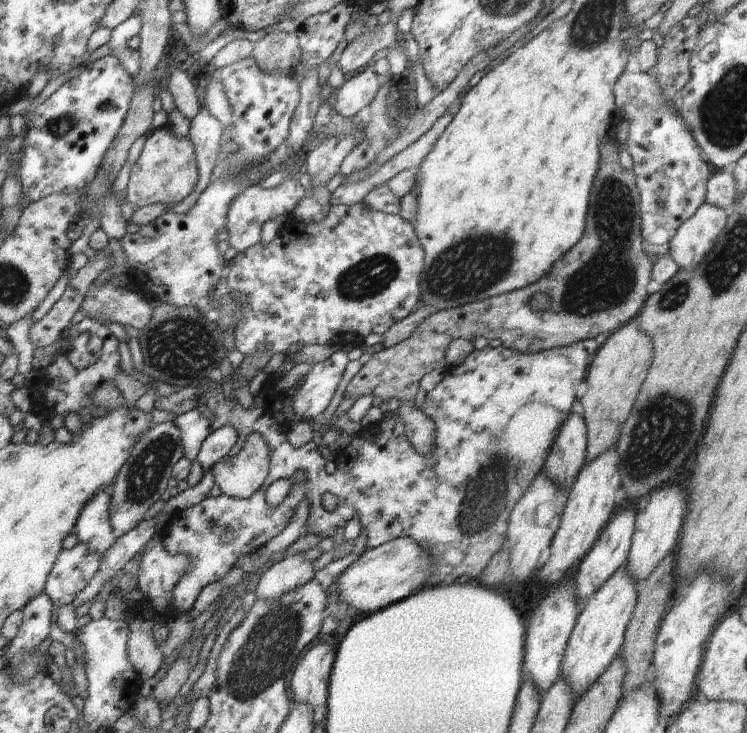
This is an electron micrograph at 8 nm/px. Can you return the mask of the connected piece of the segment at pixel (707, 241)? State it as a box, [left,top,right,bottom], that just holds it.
[669,204,729,270]

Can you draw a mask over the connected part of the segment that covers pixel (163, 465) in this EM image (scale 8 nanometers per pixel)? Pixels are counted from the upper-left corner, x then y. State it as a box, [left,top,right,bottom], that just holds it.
[109,422,184,535]

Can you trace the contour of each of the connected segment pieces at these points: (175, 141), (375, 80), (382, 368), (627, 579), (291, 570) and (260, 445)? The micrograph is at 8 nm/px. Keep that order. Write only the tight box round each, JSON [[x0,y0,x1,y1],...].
[[125,124,198,210],[334,67,384,118],[345,126,653,412],[559,564,637,705],[256,552,315,600],[209,433,270,500]]

